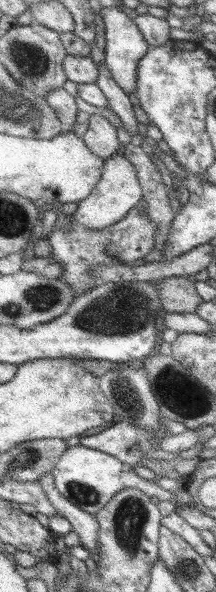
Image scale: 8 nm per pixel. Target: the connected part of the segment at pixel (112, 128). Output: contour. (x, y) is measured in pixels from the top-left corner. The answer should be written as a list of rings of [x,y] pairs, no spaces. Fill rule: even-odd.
[[[92,114],[87,126],[88,129],[82,139],[93,154],[107,159],[117,153],[119,150],[117,128],[109,119],[100,114]]]

